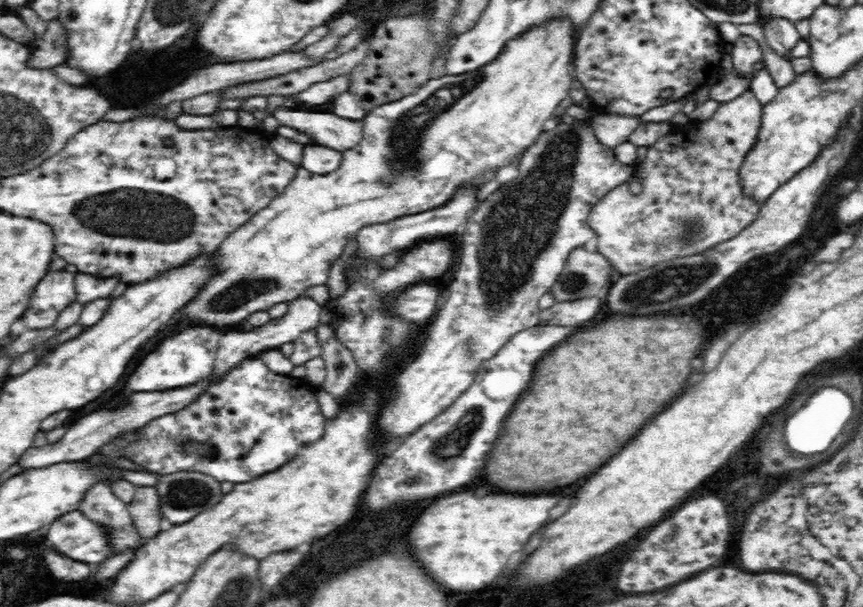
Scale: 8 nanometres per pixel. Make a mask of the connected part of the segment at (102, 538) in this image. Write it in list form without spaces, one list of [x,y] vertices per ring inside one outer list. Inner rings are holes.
[[[78,510],[61,517],[43,532],[54,548],[94,567],[114,556],[109,533],[98,523]]]

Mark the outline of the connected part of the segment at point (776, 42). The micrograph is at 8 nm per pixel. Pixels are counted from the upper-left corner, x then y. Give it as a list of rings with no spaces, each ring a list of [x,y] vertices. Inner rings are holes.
[[[772,18],[767,21],[763,32],[768,46],[783,57],[788,54],[788,50],[794,51],[794,46],[802,40],[794,22],[786,21],[785,18]]]

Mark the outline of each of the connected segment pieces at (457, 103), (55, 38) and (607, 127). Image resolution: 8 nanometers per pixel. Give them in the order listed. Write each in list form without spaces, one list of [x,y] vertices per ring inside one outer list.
[[[552,16],[548,20],[542,20],[540,24],[534,24],[532,28],[524,30],[517,38],[508,40],[504,48],[502,48],[502,52],[494,60],[490,60],[488,64],[464,74],[444,75],[437,79],[430,79],[416,92],[408,94],[404,98],[400,98],[400,100],[378,106],[372,112],[367,113],[363,118],[362,138],[352,148],[342,151],[344,156],[338,170],[321,175],[311,173],[304,167],[298,168],[295,177],[282,193],[273,198],[266,208],[259,210],[246,224],[239,226],[230,234],[230,237],[227,237],[222,242],[220,248],[218,248],[218,256],[216,256],[218,266],[215,267],[215,275],[202,286],[202,290],[198,290],[194,300],[182,310],[184,318],[190,318],[188,322],[196,322],[196,324],[202,322],[202,324],[208,324],[208,326],[226,328],[226,326],[232,327],[232,324],[242,324],[242,320],[247,320],[248,316],[254,314],[254,312],[269,311],[269,308],[274,304],[288,304],[288,300],[292,301],[298,298],[300,294],[304,294],[306,288],[312,288],[312,286],[318,286],[318,284],[326,285],[332,264],[342,256],[342,251],[345,250],[346,244],[358,234],[360,228],[364,228],[368,224],[390,222],[390,220],[406,216],[406,214],[418,214],[418,212],[438,208],[446,205],[446,202],[449,202],[450,198],[454,197],[456,189],[464,186],[466,182],[476,186],[476,184],[484,184],[490,178],[494,178],[498,168],[508,166],[510,162],[514,162],[516,156],[523,154],[530,145],[536,142],[540,132],[544,131],[544,122],[548,118],[555,116],[554,110],[568,96],[568,90],[570,90],[570,84],[572,84],[570,82],[570,59],[576,38],[578,38],[578,35],[574,32],[574,23],[567,16]]]
[[[52,18],[48,22],[47,30],[35,42],[29,45],[33,58],[29,60],[32,68],[53,68],[66,61],[67,35],[66,28],[59,18]]]
[[[600,114],[591,120],[594,134],[604,146],[610,148],[626,142],[640,123],[642,123],[640,116],[628,114]]]

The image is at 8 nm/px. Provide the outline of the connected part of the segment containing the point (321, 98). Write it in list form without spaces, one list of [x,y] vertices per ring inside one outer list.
[[[350,73],[342,74],[342,76],[334,76],[330,80],[324,82],[314,82],[308,88],[301,90],[297,95],[293,95],[298,107],[314,109],[320,104],[328,104],[337,92],[349,90]]]

